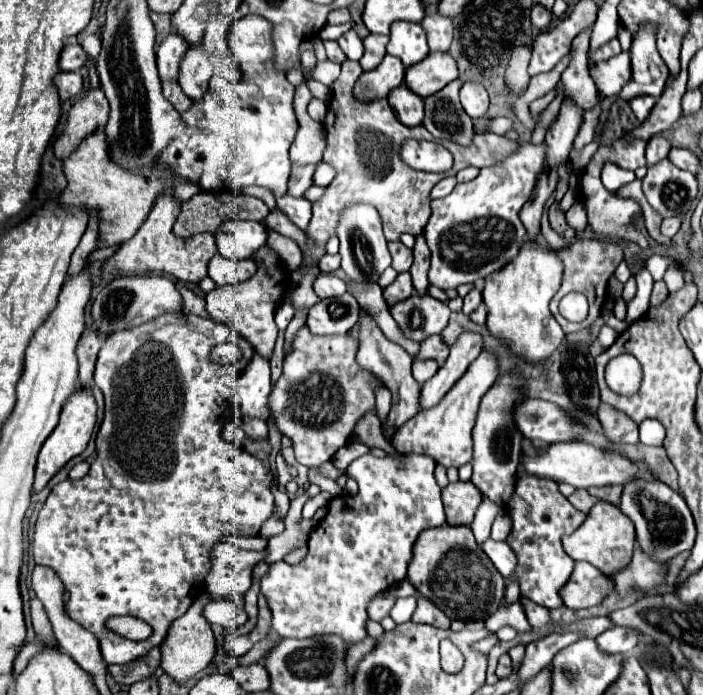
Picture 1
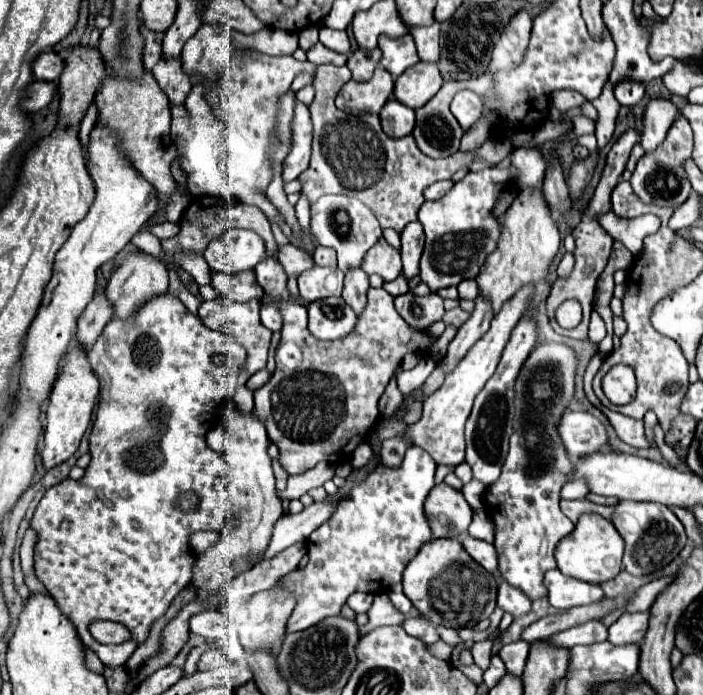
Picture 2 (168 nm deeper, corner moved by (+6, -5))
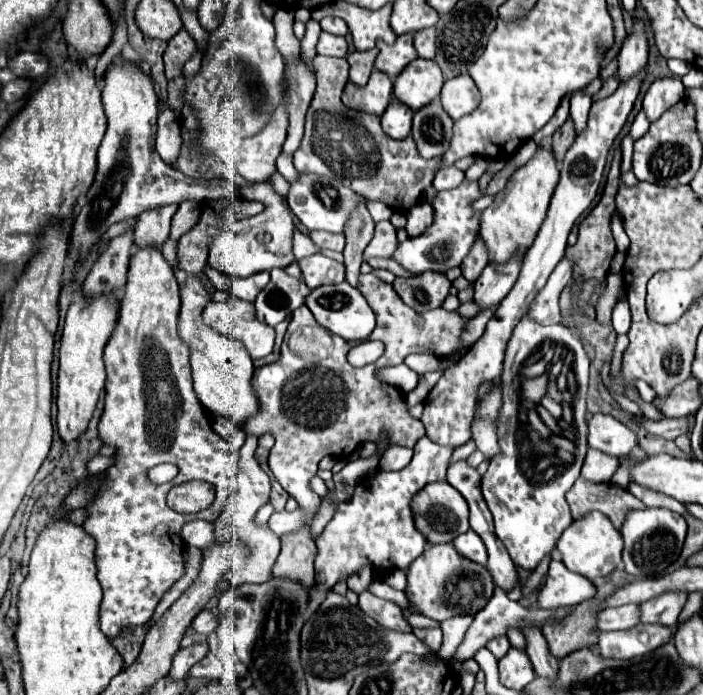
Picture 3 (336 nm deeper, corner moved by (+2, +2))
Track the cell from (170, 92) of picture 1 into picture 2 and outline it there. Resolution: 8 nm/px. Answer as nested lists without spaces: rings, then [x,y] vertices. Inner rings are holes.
[[[179,58],[177,60],[159,60],[151,72],[153,72],[159,88],[169,98],[169,104],[183,106],[185,98],[191,90],[191,82],[181,70],[181,60]]]

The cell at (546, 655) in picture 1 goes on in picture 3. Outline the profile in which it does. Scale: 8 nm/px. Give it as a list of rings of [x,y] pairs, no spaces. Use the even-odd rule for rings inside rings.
[[[621,605],[617,609],[603,609],[599,613],[597,627],[601,631],[619,631],[619,629],[631,629],[637,621],[637,605]]]

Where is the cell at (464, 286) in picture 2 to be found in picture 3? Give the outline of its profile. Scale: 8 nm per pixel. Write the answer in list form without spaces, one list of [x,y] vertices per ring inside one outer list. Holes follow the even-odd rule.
[[[477,235],[477,241],[473,243],[473,249],[469,251],[469,257],[465,257],[465,261],[461,263],[463,277],[471,283],[477,281],[477,277],[481,275],[481,271],[485,269],[487,263],[489,263],[489,259],[485,253],[485,243],[481,241],[481,235]]]

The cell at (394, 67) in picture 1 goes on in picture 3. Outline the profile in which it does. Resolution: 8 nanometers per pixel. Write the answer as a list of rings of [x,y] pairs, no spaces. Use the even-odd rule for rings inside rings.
[[[373,71],[369,77],[369,83],[365,87],[357,87],[353,83],[345,85],[343,91],[343,103],[349,109],[371,113],[371,115],[383,115],[389,101],[393,99],[393,81],[379,71]]]

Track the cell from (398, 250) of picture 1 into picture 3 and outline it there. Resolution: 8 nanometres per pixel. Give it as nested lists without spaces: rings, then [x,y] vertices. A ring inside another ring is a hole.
[[[379,221],[375,225],[375,237],[365,249],[365,259],[369,257],[391,257],[397,249],[397,233],[391,221]]]

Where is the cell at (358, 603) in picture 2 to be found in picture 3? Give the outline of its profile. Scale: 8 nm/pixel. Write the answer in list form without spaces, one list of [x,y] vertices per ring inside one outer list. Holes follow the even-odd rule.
[[[365,567],[365,569],[357,569],[357,573],[353,573],[353,577],[347,579],[347,585],[351,591],[361,593],[367,589],[371,579],[373,579],[373,567]]]

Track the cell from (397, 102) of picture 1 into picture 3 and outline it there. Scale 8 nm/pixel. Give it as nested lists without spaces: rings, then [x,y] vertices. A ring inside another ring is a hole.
[[[393,99],[385,109],[385,113],[381,115],[381,127],[389,137],[405,139],[411,133],[411,117],[413,111],[403,103],[399,103],[397,99]]]

